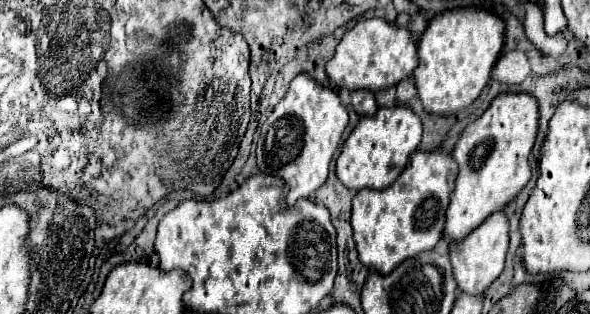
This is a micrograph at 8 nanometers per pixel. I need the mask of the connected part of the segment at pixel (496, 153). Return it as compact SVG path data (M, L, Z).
M500 93L492 105L462 131L452 151L452 157L458 163L458 177L446 213L446 241L466 237L488 215L506 207L530 181L528 157L538 137L538 119L540 107L532 95Z

